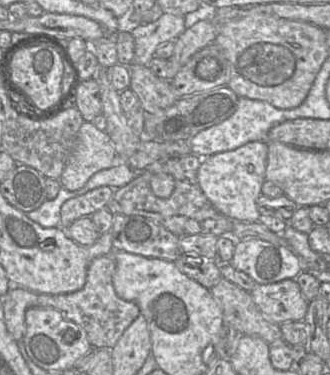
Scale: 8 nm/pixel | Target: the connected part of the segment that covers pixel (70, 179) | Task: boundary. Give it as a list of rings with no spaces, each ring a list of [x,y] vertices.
[[[84,121],[59,181],[69,191],[79,190],[92,175],[117,161],[117,153],[106,131]]]

